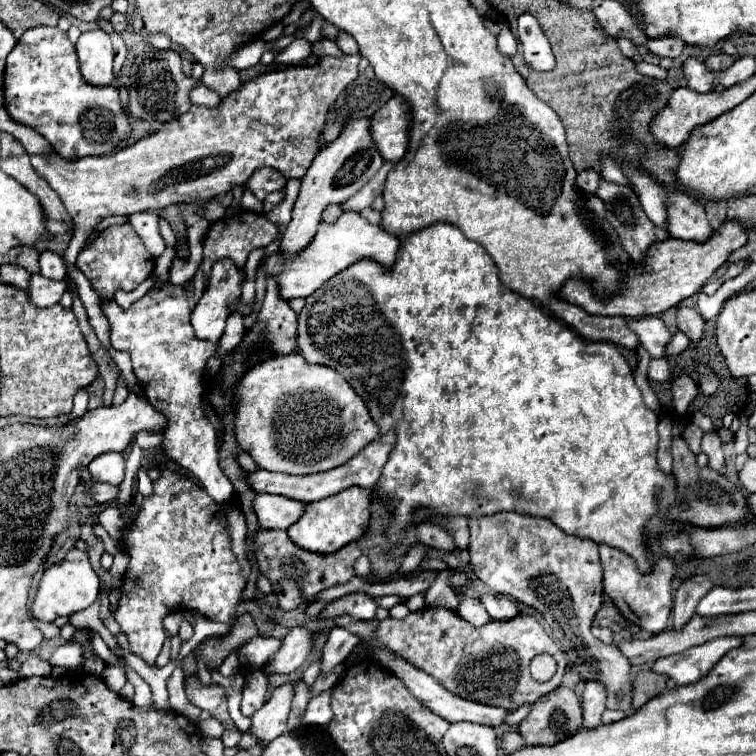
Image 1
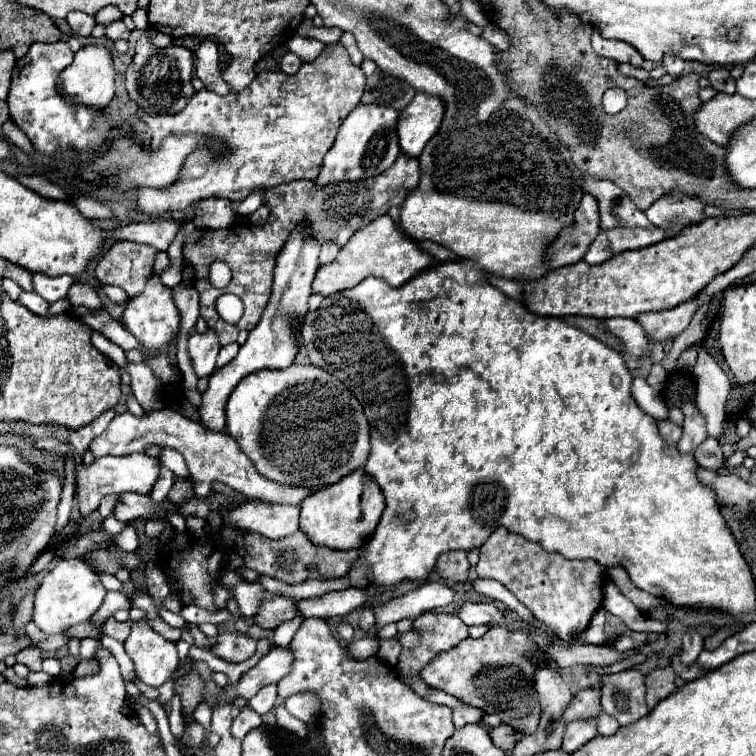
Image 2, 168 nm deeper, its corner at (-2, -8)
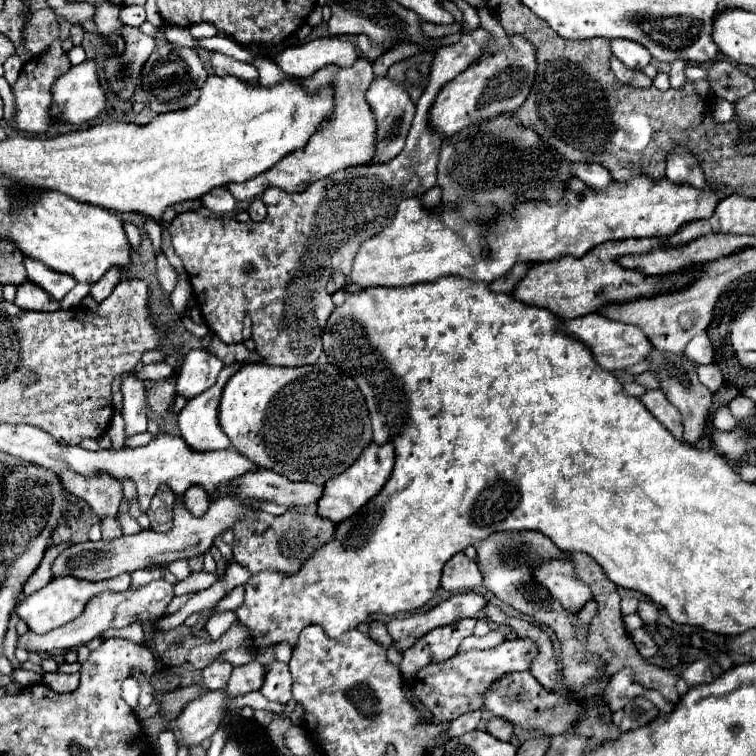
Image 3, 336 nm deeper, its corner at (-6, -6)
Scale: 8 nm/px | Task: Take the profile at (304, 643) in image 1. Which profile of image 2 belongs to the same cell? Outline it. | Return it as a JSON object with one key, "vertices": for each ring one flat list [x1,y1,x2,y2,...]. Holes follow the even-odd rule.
{"vertices":[[273,646,267,656,263,656,257,666,253,666,249,672,241,676,237,686,231,692,231,698,243,696,249,700,255,696,263,686,267,684,277,684,281,678,285,678,293,670,293,654,289,652,291,648,281,648]]}

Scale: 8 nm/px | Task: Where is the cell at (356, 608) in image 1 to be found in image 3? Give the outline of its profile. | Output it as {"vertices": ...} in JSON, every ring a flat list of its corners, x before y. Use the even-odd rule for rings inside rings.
{"vertices":[[371,622,369,638,375,640,375,642,379,642,379,644,385,646,385,648,391,646,391,636,389,636,389,632,387,632,387,628,385,628,383,622]]}

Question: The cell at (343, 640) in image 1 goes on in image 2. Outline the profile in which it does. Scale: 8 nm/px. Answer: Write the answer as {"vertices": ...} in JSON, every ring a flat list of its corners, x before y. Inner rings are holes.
{"vertices":[[425,582,415,590,393,598,391,602,375,606,375,630,379,632,389,622,399,622,403,618,415,620,429,610,445,608,453,602,453,596,455,592,449,586,441,582]]}

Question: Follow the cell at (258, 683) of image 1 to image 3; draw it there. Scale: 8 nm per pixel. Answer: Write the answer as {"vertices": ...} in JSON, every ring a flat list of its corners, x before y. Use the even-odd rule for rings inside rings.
{"vertices":[[265,648,261,650,261,654,257,656,257,660,261,664,269,666,269,674,265,678,265,684,261,688,263,696,279,702,279,704,287,704,293,696,291,696,291,686,293,686,293,678,289,672,289,666,283,662,273,660,273,648]]}

